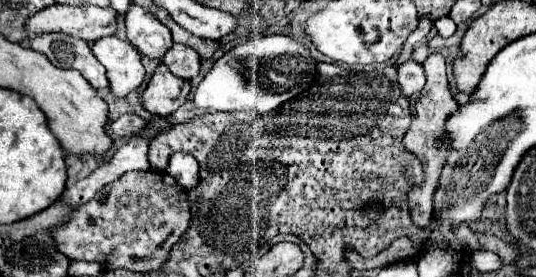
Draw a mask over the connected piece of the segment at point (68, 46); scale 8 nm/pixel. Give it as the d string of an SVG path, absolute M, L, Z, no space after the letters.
M48 33L32 39L32 49L46 55L60 69L76 69L80 71L94 89L108 87L108 77L104 67L92 55L88 43L82 39L74 39L70 35Z

